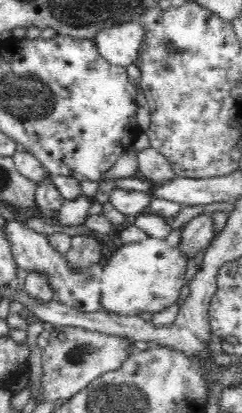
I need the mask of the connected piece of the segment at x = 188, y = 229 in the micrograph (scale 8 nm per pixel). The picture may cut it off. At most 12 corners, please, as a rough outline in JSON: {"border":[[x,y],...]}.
{"border":[[199,215],[182,228],[179,246],[186,259],[210,246],[211,215]]}

